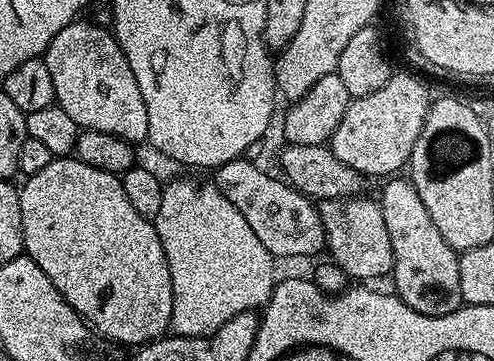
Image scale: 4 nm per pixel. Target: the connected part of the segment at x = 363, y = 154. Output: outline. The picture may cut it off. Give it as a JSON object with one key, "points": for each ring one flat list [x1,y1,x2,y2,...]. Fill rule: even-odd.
{"points":[[392,72,385,87,373,91,373,95,356,97,352,100,345,115,341,115,341,123,337,123,337,131,333,131,329,148,333,151,333,155,337,155,337,159,341,159,349,168,357,171,364,178,390,178,402,170,399,169,402,165,404,168,410,162,413,147,427,122,427,112,431,109,432,100,433,93,427,90,427,85,421,78,414,77,411,73]]}

